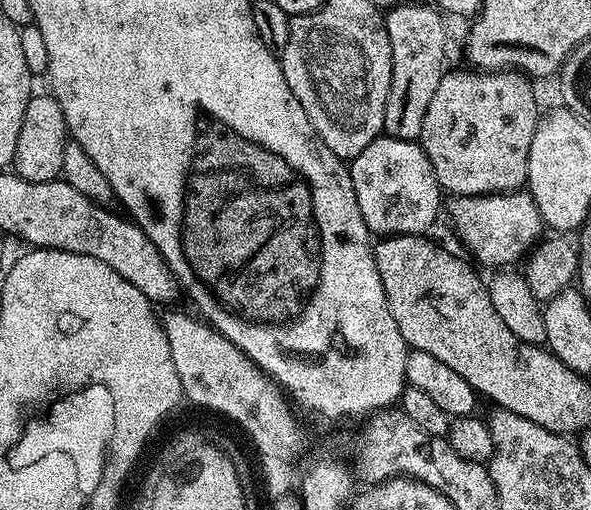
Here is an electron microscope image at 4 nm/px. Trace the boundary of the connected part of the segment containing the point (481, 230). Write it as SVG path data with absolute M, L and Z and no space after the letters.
M515 190L492 196L456 196L449 201L450 220L462 244L486 268L502 270L521 261L539 243L544 225L529 191Z

